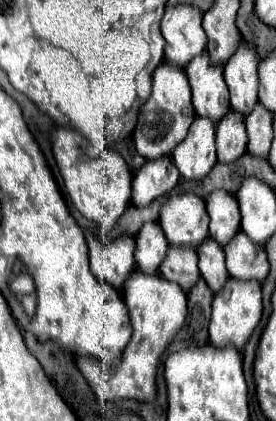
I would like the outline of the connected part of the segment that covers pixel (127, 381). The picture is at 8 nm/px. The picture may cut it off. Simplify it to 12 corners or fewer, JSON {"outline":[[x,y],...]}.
{"outline":[[135,270],[123,286],[133,338],[123,362],[77,368],[101,402],[151,402],[187,294]]}

